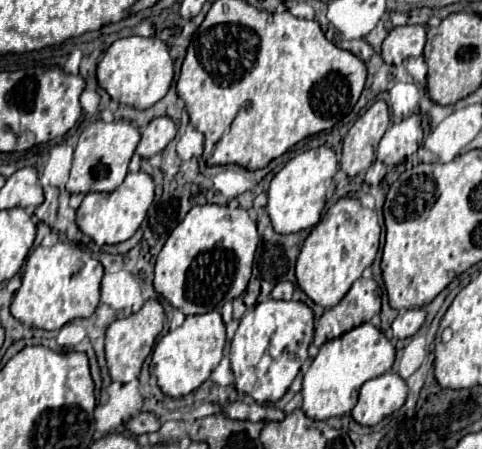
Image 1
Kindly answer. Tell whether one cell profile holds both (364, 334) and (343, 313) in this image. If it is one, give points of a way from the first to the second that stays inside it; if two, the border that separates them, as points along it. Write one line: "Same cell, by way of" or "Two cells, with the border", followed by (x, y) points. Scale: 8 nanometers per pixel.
Two cells, with the border (319, 347), (322, 347), (322, 344), (325, 344), (328, 340), (348, 332), (354, 326), (370, 321)

